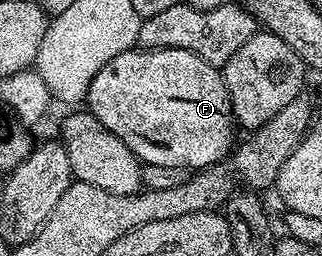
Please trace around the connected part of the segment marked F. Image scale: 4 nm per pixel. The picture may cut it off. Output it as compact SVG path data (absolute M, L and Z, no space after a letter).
M133 48L122 52L94 76L86 97L87 104L87 113L110 128L141 163L149 166L162 164L162 168L199 172L223 163L234 149L232 133L238 130L238 123L232 117L232 97L228 95L224 75L189 50Z

